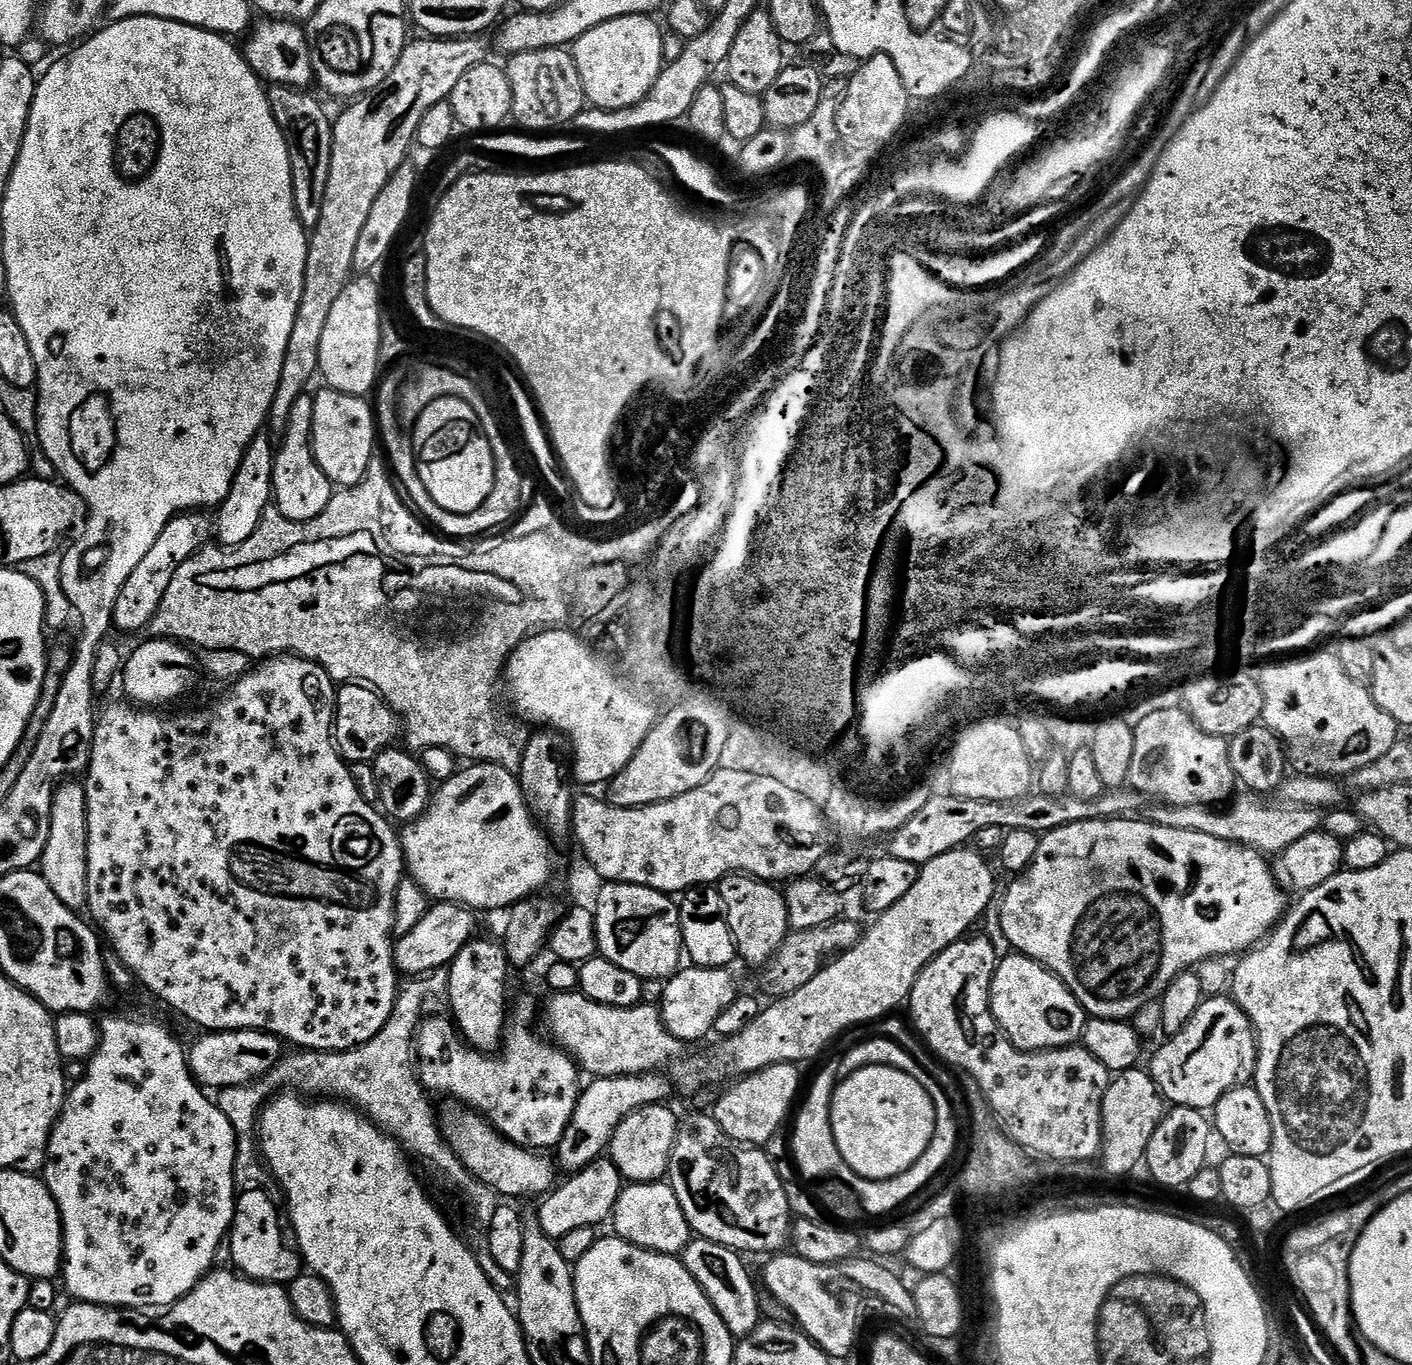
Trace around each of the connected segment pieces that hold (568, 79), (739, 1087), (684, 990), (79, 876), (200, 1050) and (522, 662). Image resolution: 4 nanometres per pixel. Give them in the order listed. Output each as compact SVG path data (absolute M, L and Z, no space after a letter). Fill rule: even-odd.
M568 48L530 50L507 57L506 71L512 91L511 119L517 120L524 127L521 129L532 134L548 134L563 129L560 128L563 124L571 125L585 111L582 78Z
M775 1064L757 1072L751 1072L748 1076L739 1077L733 1083L736 1084L733 1088L726 1089L717 1098L716 1105L710 1108L710 1114L731 1140L737 1140L739 1144L749 1146L768 1146L772 1135L783 1126L784 1119L786 1124L801 1095L800 1071L801 1069L795 1064Z
M684 966L676 975L668 977L658 1007L671 1036L688 1045L713 1035L722 1010L726 1010L738 995L736 980L730 973L728 968Z
M68 782L57 787L52 803L50 838L46 842L46 850L40 855L38 871L46 886L50 886L54 894L58 894L58 902L73 910L87 909L88 803L84 789L79 783L76 785L76 782Z
M267 1030L254 1032L208 1032L187 1053L192 1075L205 1089L219 1090L262 1078L282 1059L282 1041Z
M552 626L523 640L508 658L506 692L508 688L517 710L524 712L525 721L533 720L540 724L536 726L547 726L567 739L574 753L575 783L577 780L580 784L604 786L634 758L643 740L657 724L658 710L656 712L655 706L646 697L636 693L634 685L627 684L616 673L616 664L612 665L602 653L595 652L586 641L579 640L575 631L567 631L563 632L560 626Z

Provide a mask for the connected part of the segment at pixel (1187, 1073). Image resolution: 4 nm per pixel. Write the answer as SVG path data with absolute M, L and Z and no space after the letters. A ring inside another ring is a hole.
M1227 995L1209 996L1201 1000L1198 1010L1194 1010L1194 1018L1178 1030L1152 1056L1146 1065L1146 1071L1158 1086L1161 1097L1169 1105L1178 1108L1215 1109L1218 1098L1235 1088L1242 1088L1253 1083L1256 1075L1256 1031L1247 1014Z

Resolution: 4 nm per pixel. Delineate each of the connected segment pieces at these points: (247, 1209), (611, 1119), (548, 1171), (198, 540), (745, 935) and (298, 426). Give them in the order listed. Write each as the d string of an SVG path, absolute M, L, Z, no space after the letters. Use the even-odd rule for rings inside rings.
M259 1188L237 1195L232 1226L226 1237L226 1248L227 1251L228 1248L232 1251L231 1267L239 1275L249 1280L258 1280L261 1284L287 1286L301 1271L302 1261L290 1244L288 1249L288 1244L284 1241L286 1228L282 1223L281 1209L280 1212L276 1209L275 1202L266 1193L264 1188Z
M663 1071L647 1072L641 1076L601 1076L591 1081L592 1085L585 1087L578 1098L578 1106L570 1118L570 1126L566 1126L566 1134L562 1134L558 1145L560 1160L558 1164L561 1169L565 1168L565 1173L571 1174L579 1172L581 1168L592 1164L595 1160L601 1159L605 1155L606 1149L611 1145L614 1134L618 1126L630 1114L638 1110L648 1108L651 1104L664 1104L672 1096L672 1084L664 1077Z
M456 1106L453 1112L448 1112L445 1116L443 1113L442 1131L445 1140L450 1142L454 1154L458 1154L462 1166L466 1166L466 1170L471 1176L478 1177L487 1188L492 1189L497 1197L512 1198L508 1196L537 1196L537 1198L540 1198L551 1192L554 1185L557 1183L557 1165L553 1163L553 1161L552 1165L551 1162L544 1157L547 1155L537 1154L535 1151L527 1148L521 1148L518 1144L510 1143L505 1136L500 1135L500 1133L475 1110L465 1110L463 1107Z
M193 510L174 517L162 530L162 534L158 534L158 542L150 546L150 554L146 554L146 558L138 562L134 574L130 574L130 578L126 580L126 586L122 586L118 602L114 606L113 625L124 632L143 633L154 618L158 606L162 606L162 598L166 598L170 578L174 578L178 566L182 566L182 562L196 555L213 539L213 536L213 517L203 511Z
M733 874L724 877L718 884L722 902L730 922L732 937L736 943L736 955L748 964L763 966L774 958L782 942L788 937L790 921L788 919L788 902L783 891L775 883L757 880L747 874Z
M305 394L294 402L294 410L290 410L290 422L286 434L276 448L274 462L274 482L272 494L274 507L288 520L306 522L318 518L322 510L332 501L334 486L322 474L312 449L312 423L314 422L314 399Z

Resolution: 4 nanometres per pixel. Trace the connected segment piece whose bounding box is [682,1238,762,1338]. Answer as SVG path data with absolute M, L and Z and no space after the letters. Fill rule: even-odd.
M693 1238L688 1249L682 1253L682 1259L686 1270L690 1270L690 1274L702 1286L706 1298L710 1298L714 1310L718 1310L718 1318L726 1322L726 1330L730 1330L733 1338L748 1336L762 1323L761 1293L756 1292L756 1284L744 1265L745 1257L741 1253L718 1242Z

